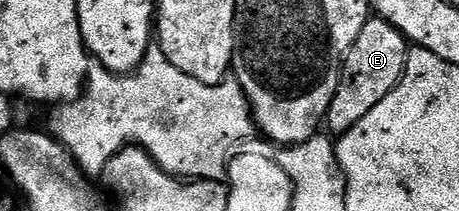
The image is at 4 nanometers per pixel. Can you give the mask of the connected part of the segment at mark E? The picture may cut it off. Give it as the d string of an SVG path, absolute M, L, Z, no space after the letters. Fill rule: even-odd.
M379 17L369 18L362 33L358 33L358 41L349 49L344 57L344 66L340 68L340 84L336 86L334 101L330 101L330 109L326 120L326 127L333 136L339 137L346 134L404 75L404 66L408 56L410 44L403 33L392 27L386 20Z

